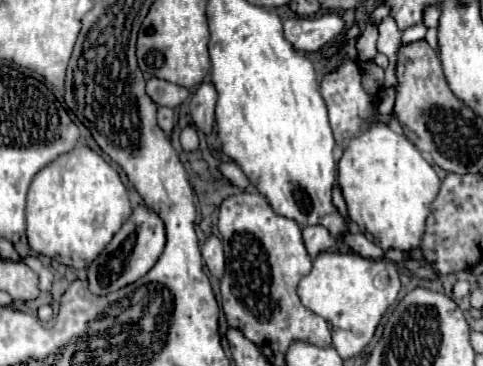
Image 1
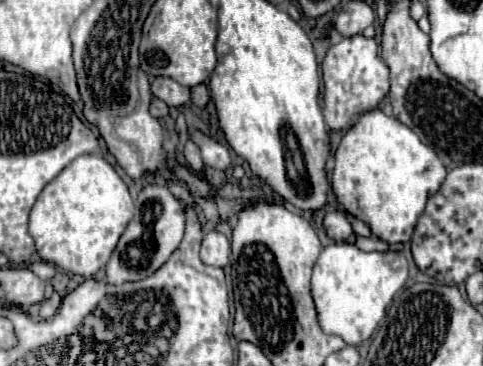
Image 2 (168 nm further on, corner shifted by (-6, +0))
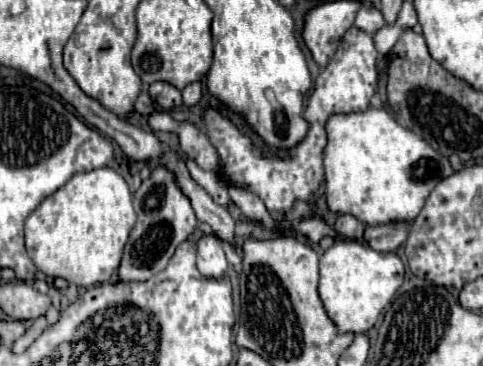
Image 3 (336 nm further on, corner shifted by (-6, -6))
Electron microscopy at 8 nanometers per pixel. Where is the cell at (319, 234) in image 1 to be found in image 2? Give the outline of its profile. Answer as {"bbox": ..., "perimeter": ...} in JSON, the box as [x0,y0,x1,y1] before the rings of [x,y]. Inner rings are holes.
{"bbox":[323,211,353,243],"perimeter":[[[345,211],[327,213],[323,225],[325,225],[327,235],[329,235],[331,239],[335,239],[337,243],[341,243],[341,241],[345,241],[349,235],[353,235],[353,227],[351,227]]]}

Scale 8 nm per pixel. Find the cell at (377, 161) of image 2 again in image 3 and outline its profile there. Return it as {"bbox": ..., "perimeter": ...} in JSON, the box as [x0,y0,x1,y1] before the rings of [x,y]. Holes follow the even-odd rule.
{"bbox":[323,107,453,225],"perimeter":[[[369,107],[367,111],[361,113],[331,115],[327,121],[327,137],[329,143],[325,147],[325,159],[323,159],[327,205],[333,213],[353,215],[363,225],[393,223],[395,219],[413,221],[419,215],[431,189],[453,173],[447,157],[437,153],[427,141],[417,137],[413,131],[399,125],[397,119],[385,109]]]}

